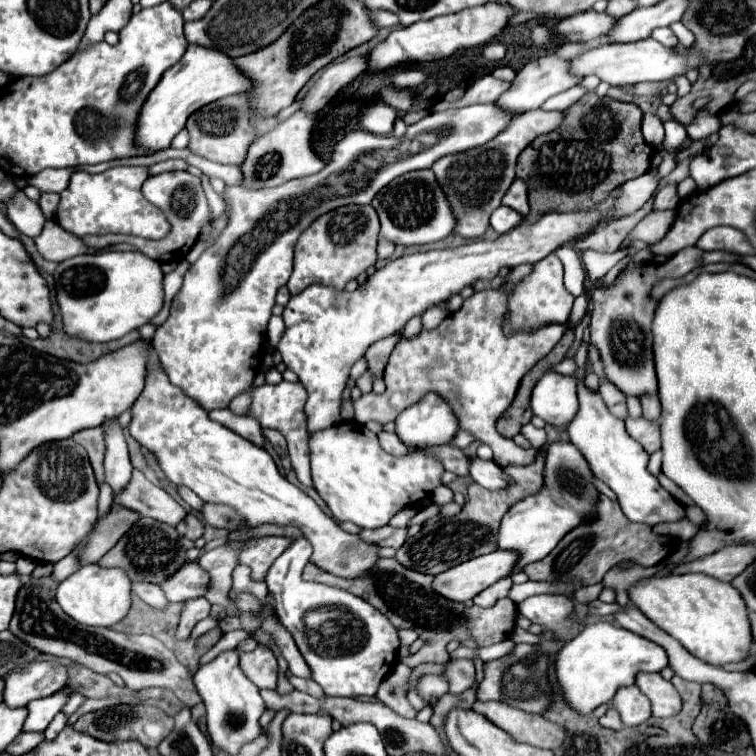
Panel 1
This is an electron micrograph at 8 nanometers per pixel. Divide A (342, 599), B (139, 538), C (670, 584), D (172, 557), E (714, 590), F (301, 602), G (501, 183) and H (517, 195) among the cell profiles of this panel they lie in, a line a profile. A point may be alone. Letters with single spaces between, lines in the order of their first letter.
A F
B D
C E
G
H

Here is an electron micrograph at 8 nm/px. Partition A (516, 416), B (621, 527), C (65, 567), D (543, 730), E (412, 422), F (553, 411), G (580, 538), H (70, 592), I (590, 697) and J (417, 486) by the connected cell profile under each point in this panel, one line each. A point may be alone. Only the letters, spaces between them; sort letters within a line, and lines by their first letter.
A
B G
C
D
E
F
H
I
J

